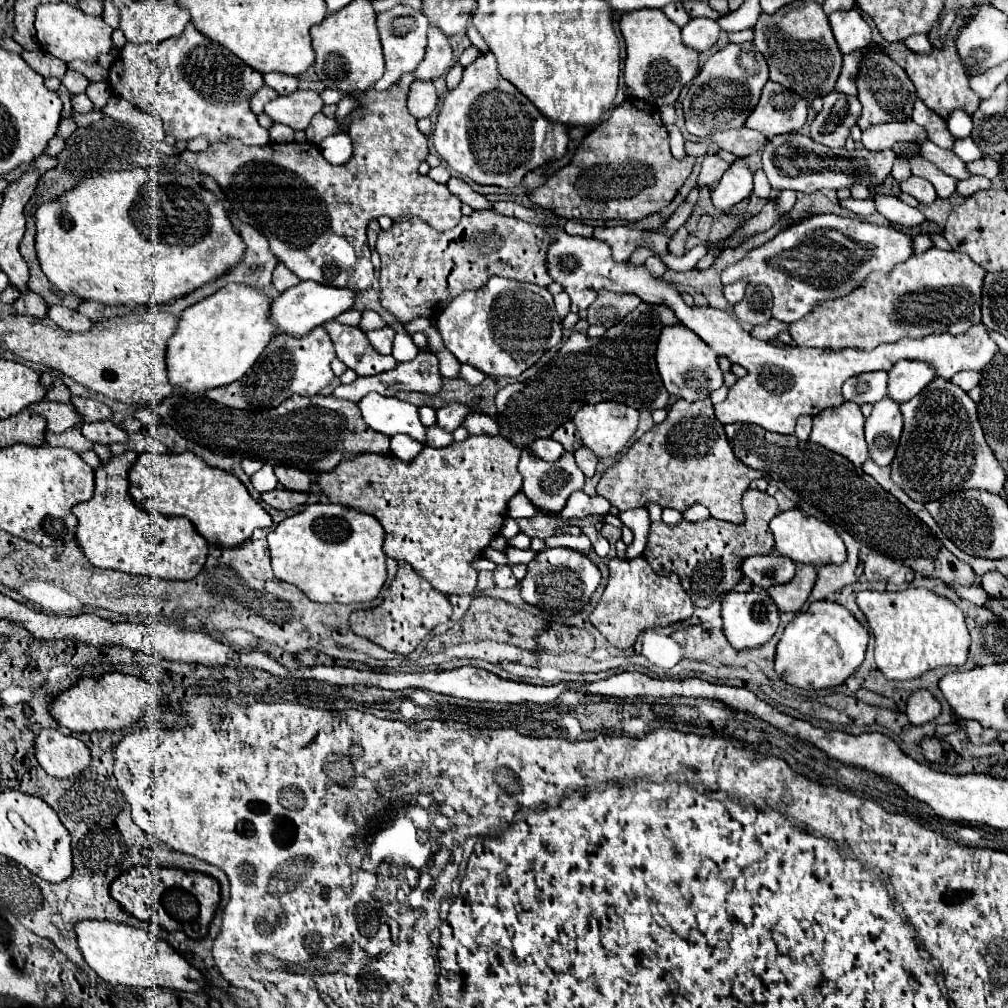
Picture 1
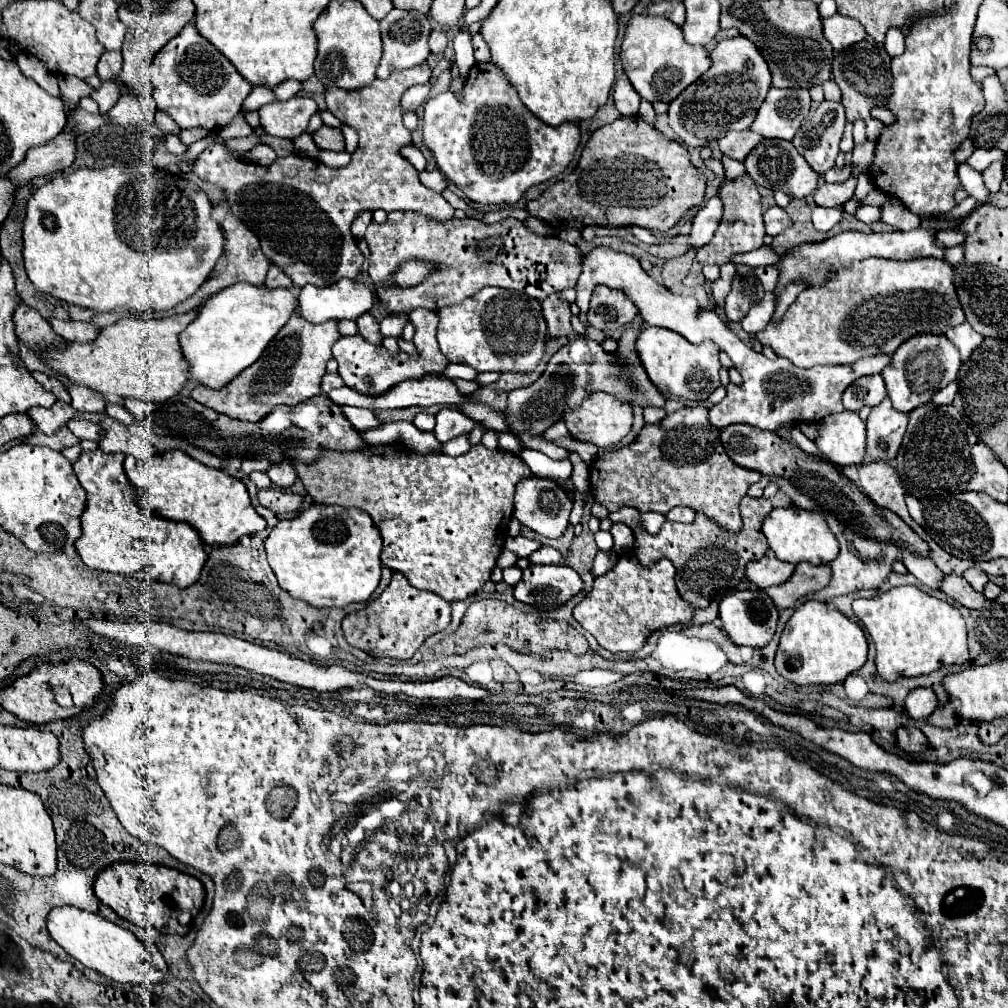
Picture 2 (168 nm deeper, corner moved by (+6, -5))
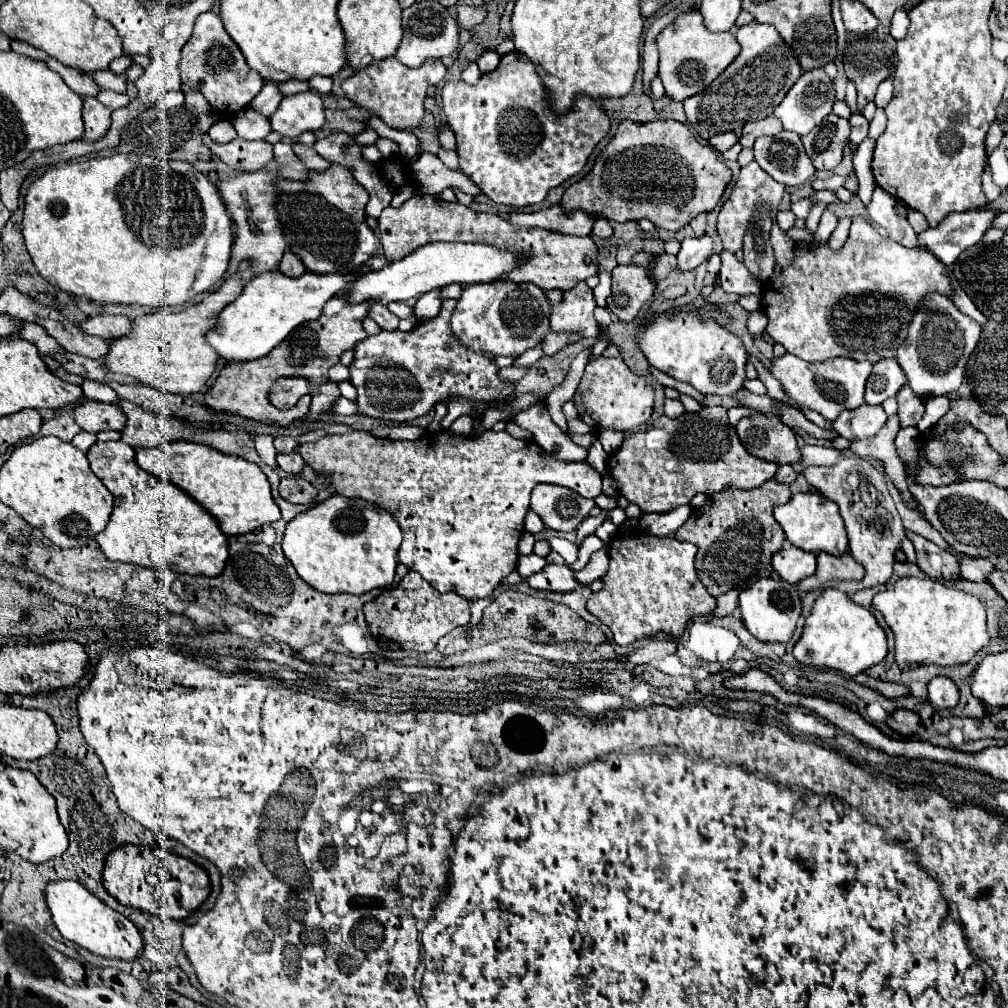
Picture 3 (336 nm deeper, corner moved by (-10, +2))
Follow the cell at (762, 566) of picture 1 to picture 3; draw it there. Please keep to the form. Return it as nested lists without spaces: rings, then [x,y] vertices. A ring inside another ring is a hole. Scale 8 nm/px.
[[[788,547],[772,557],[772,565],[784,581],[794,585],[816,571],[816,555],[798,547]]]

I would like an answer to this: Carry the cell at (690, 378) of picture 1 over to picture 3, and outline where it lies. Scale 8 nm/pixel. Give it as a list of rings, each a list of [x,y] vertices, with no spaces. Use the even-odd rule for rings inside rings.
[[[698,311],[658,313],[638,331],[636,341],[652,367],[676,381],[690,383],[704,395],[734,395],[746,381],[748,355],[742,341],[716,321],[704,319]]]

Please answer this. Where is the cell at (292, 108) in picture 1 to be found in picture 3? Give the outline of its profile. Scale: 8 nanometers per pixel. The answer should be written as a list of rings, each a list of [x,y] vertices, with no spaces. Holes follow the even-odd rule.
[[[304,91],[284,97],[270,117],[272,131],[282,137],[298,137],[304,131],[318,131],[324,125],[324,105],[316,91]]]

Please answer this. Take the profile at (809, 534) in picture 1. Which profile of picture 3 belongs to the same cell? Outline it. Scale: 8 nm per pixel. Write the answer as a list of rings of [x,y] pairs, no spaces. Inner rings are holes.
[[[818,491],[808,493],[796,493],[790,497],[788,503],[774,507],[774,517],[784,529],[788,541],[796,545],[798,549],[812,551],[812,553],[830,553],[830,555],[842,555],[848,549],[848,537],[844,529],[844,521],[838,513],[838,505],[830,501],[828,497],[820,495]]]

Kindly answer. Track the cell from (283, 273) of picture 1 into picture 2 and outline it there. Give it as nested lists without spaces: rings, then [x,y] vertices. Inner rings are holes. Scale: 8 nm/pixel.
[[[270,266],[270,270],[268,270],[268,276],[266,276],[266,282],[264,282],[268,288],[294,288],[294,284],[292,284],[292,280],[278,268],[278,266]]]

